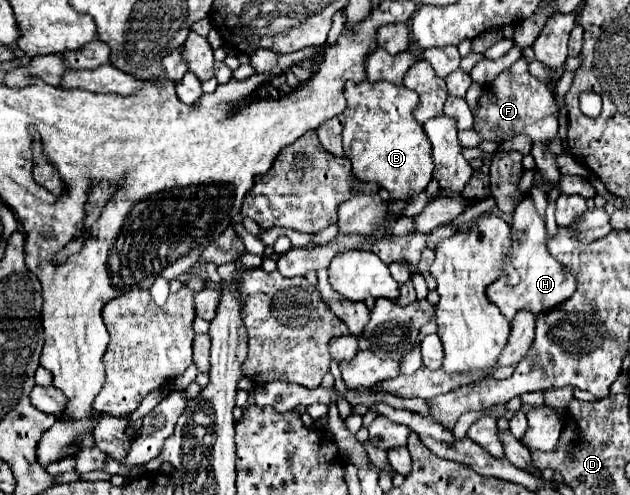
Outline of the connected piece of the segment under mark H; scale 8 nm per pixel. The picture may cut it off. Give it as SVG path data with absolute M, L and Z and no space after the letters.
M525 196L525 200L515 210L511 230L513 230L511 262L519 274L519 284L507 286L507 276L501 276L497 282L493 282L487 288L489 300L505 314L505 318L511 320L515 316L515 312L519 312L523 308L539 314L539 312L547 312L547 310L559 306L563 300L571 298L577 288L575 276L571 276L571 272L567 272L567 268L563 268L563 264L559 264L547 252L547 238L549 238L547 226L545 226L545 220L539 216L531 196Z

